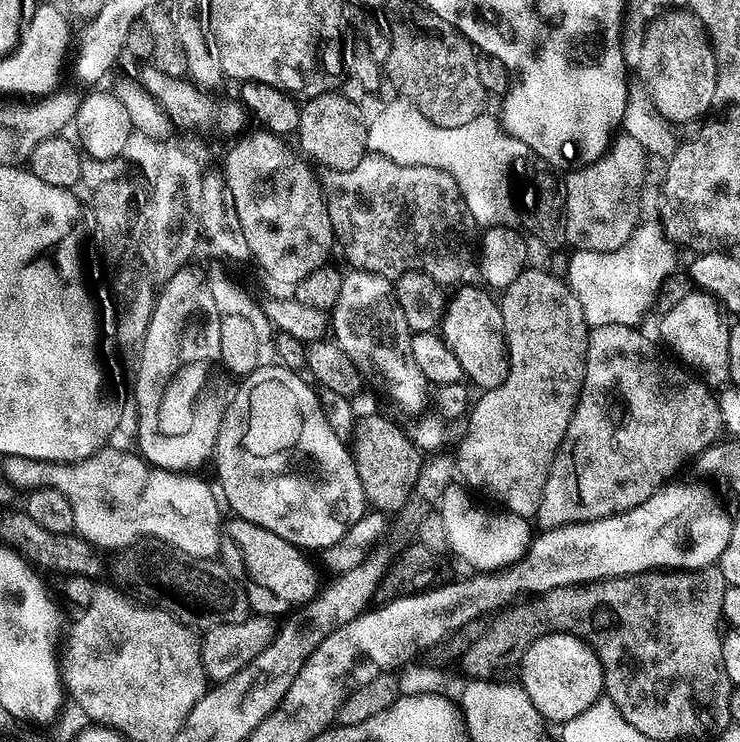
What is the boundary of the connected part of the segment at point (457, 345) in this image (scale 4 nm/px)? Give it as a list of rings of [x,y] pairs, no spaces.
[[[475,283],[457,287],[452,293],[446,304],[444,318],[440,321],[439,335],[443,336],[447,344],[454,344],[450,350],[454,350],[465,377],[470,375],[470,370],[490,370],[492,356],[498,350],[508,350],[500,305],[498,302],[490,302],[486,294],[480,294],[480,286]]]

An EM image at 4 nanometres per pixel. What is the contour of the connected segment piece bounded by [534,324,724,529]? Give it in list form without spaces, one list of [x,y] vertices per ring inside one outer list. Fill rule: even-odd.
[[[611,324],[601,328],[591,329],[588,338],[588,349],[586,350],[586,366],[584,367],[584,387],[574,406],[574,414],[570,418],[570,426],[566,426],[566,434],[556,451],[554,462],[548,471],[546,486],[542,490],[542,496],[538,502],[538,508],[534,515],[535,522],[540,523],[541,529],[557,528],[563,524],[581,524],[587,520],[597,520],[613,516],[619,512],[630,510],[646,498],[650,498],[656,493],[673,474],[676,467],[683,460],[694,458],[704,452],[711,444],[717,443],[721,439],[723,420],[720,417],[720,410],[717,406],[717,399],[713,396],[711,389],[706,386],[702,379],[697,378],[687,367],[674,362],[671,364],[658,349],[652,345],[652,340],[648,336],[643,336],[637,327],[629,324]]]

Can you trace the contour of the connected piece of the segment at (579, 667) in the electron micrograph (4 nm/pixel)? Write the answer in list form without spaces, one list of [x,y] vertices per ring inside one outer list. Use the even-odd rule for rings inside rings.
[[[551,632],[549,636],[538,638],[538,642],[531,644],[520,660],[519,672],[520,687],[528,695],[530,702],[534,702],[538,714],[542,714],[545,721],[552,724],[565,724],[570,718],[578,718],[578,714],[582,714],[594,701],[601,699],[604,690],[604,671],[596,653],[577,636],[567,636],[564,632]]]

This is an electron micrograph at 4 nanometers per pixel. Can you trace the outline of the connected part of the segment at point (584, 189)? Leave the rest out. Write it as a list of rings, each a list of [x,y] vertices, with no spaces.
[[[622,134],[613,141],[610,151],[595,163],[569,171],[565,175],[568,177],[564,180],[564,188],[562,184],[564,229],[568,244],[573,249],[581,252],[613,252],[637,235],[638,225],[642,220],[639,212],[640,191],[644,188],[644,159],[646,159],[646,153],[638,142],[638,138]]]

